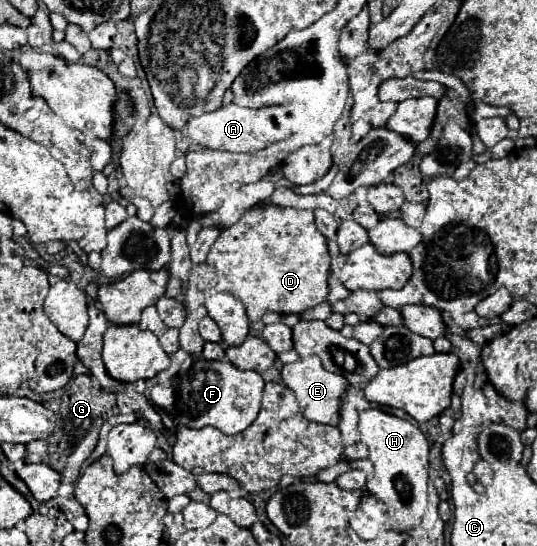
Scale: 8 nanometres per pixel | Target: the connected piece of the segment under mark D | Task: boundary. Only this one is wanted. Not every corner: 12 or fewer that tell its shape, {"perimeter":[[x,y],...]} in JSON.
{"perimeter":[[249,209],[205,263],[217,291],[265,311],[327,299],[313,211]]}

